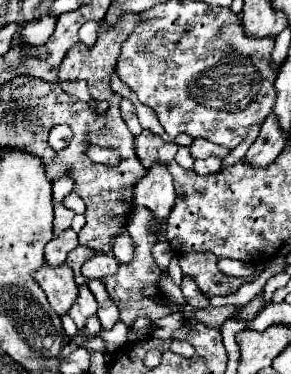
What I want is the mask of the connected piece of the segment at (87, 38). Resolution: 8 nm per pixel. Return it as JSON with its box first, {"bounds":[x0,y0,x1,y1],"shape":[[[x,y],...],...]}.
{"bounds":[80,21,98,47],"shape":[[[88,21],[80,27],[80,41],[86,45],[86,47],[92,47],[98,39],[98,23],[96,21]]]}

